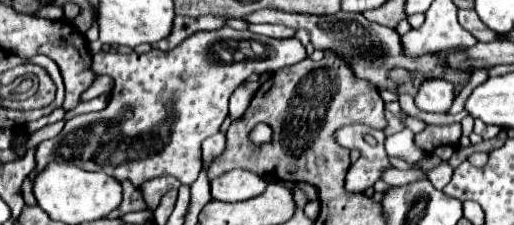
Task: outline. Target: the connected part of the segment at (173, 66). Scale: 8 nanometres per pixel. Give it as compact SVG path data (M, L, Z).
M233 28L195 32L169 52L151 50L147 54L119 54L101 50L93 56L93 70L97 74L111 76L115 82L107 108L101 112L73 116L71 120L67 120L61 134L51 140L43 140L37 146L37 168L31 172L31 180L49 162L61 162L75 164L81 170L89 172L105 172L117 178L119 182L129 180L133 186L141 186L149 178L159 178L161 174L175 176L181 184L191 186L191 182L195 182L201 170L201 142L219 132L223 120L227 118L227 104L233 90L251 74L275 72L305 58L305 46L297 38L275 40L263 38L249 30L241 32Z

